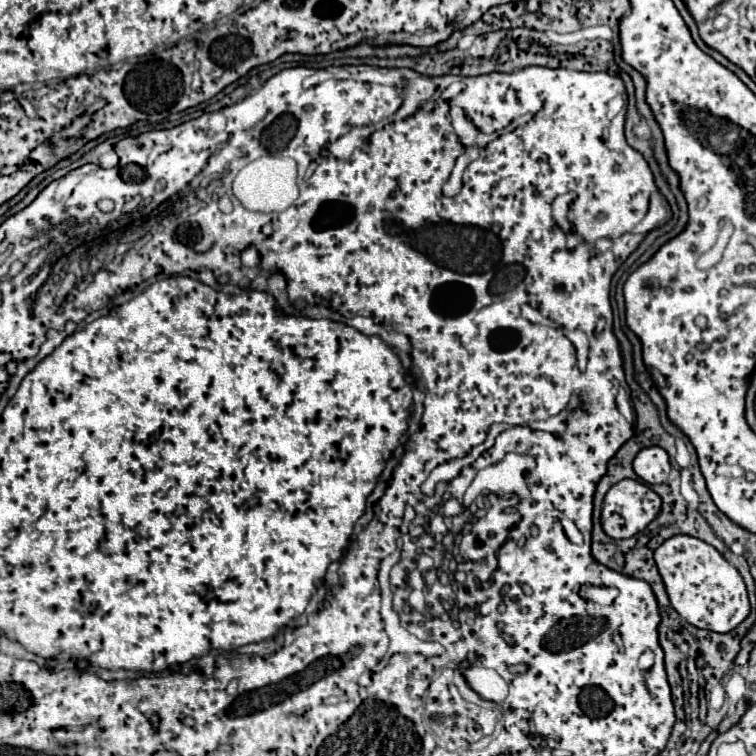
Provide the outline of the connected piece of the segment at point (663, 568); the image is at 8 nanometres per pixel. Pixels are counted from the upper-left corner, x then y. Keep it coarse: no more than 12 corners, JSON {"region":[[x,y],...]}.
{"region":[[678,534],[654,552],[672,608],[726,634],[750,616],[740,572]]}

